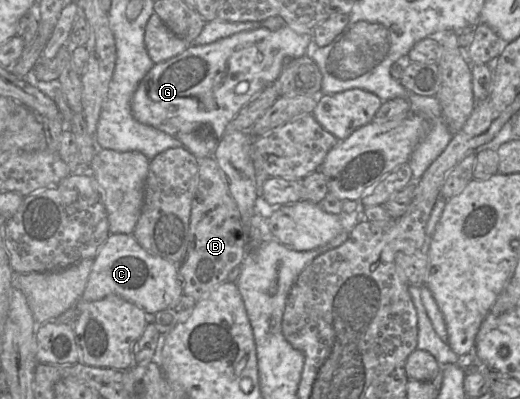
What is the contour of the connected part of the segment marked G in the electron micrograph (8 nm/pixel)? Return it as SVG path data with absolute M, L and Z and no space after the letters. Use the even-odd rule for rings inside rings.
M289 26L277 31L259 28L234 34L207 45L188 45L179 55L154 64L138 85L132 99L134 118L178 139L196 158L213 156L228 123L260 91L273 84L286 61L305 56L312 41L311 33L297 33Z

